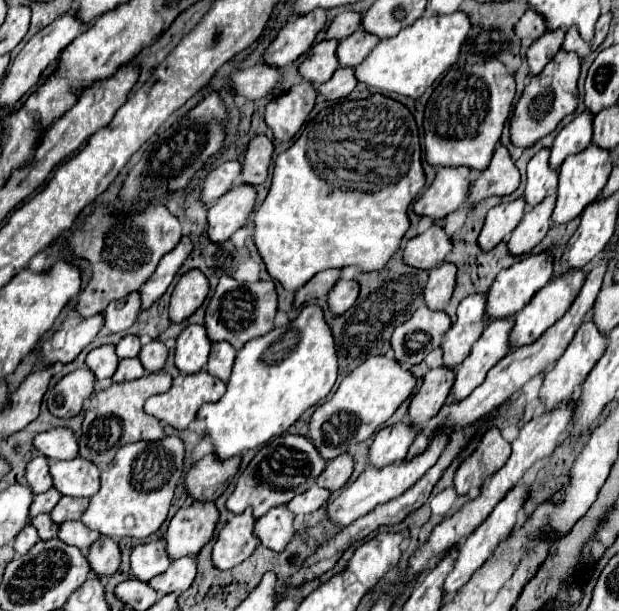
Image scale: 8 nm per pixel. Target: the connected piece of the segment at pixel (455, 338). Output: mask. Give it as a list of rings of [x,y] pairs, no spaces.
[[[469,295],[459,303],[457,321],[441,339],[443,367],[455,369],[461,359],[469,355],[469,347],[477,341],[477,335],[485,329],[485,295]]]

